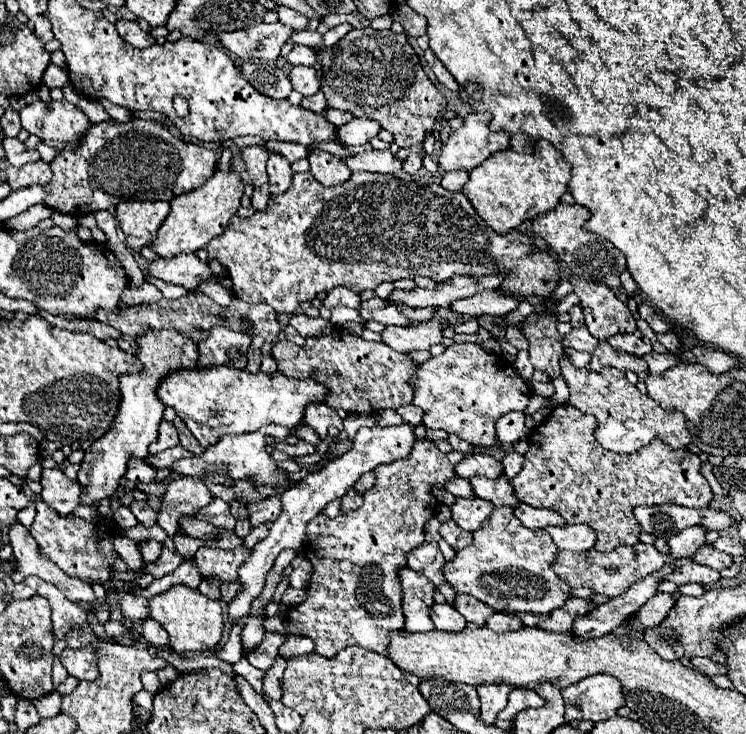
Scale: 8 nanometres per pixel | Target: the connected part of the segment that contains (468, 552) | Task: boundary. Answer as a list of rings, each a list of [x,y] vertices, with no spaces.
[[[494,508],[492,516],[474,532],[474,540],[464,550],[456,552],[456,558],[444,564],[444,576],[458,594],[470,594],[498,612],[532,612],[548,614],[562,608],[572,598],[570,584],[564,584],[556,572],[552,572],[552,560],[556,560],[556,544],[546,530],[524,528],[514,516],[514,508]]]

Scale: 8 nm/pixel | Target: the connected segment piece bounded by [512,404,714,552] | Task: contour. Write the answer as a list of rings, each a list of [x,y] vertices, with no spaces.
[[[570,404],[554,406],[548,420],[542,426],[536,426],[528,438],[530,450],[526,452],[524,468],[518,476],[512,478],[512,486],[516,488],[516,496],[520,502],[536,506],[536,508],[550,508],[558,512],[566,524],[588,524],[594,528],[598,542],[596,550],[610,552],[618,546],[638,544],[640,524],[636,522],[632,510],[642,504],[680,504],[690,508],[704,508],[710,506],[714,494],[702,476],[700,468],[702,462],[696,454],[688,450],[672,450],[662,440],[652,440],[646,448],[640,448],[632,454],[616,454],[602,448],[594,440],[594,416],[572,408]]]

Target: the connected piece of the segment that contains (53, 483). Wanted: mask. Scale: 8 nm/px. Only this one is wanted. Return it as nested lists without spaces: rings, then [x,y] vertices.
[[[44,468],[40,484],[42,500],[46,504],[52,504],[58,514],[72,514],[72,510],[80,506],[80,484],[76,480],[70,480],[60,468]]]

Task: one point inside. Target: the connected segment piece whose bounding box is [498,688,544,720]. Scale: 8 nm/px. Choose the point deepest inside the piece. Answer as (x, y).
(520, 698)

